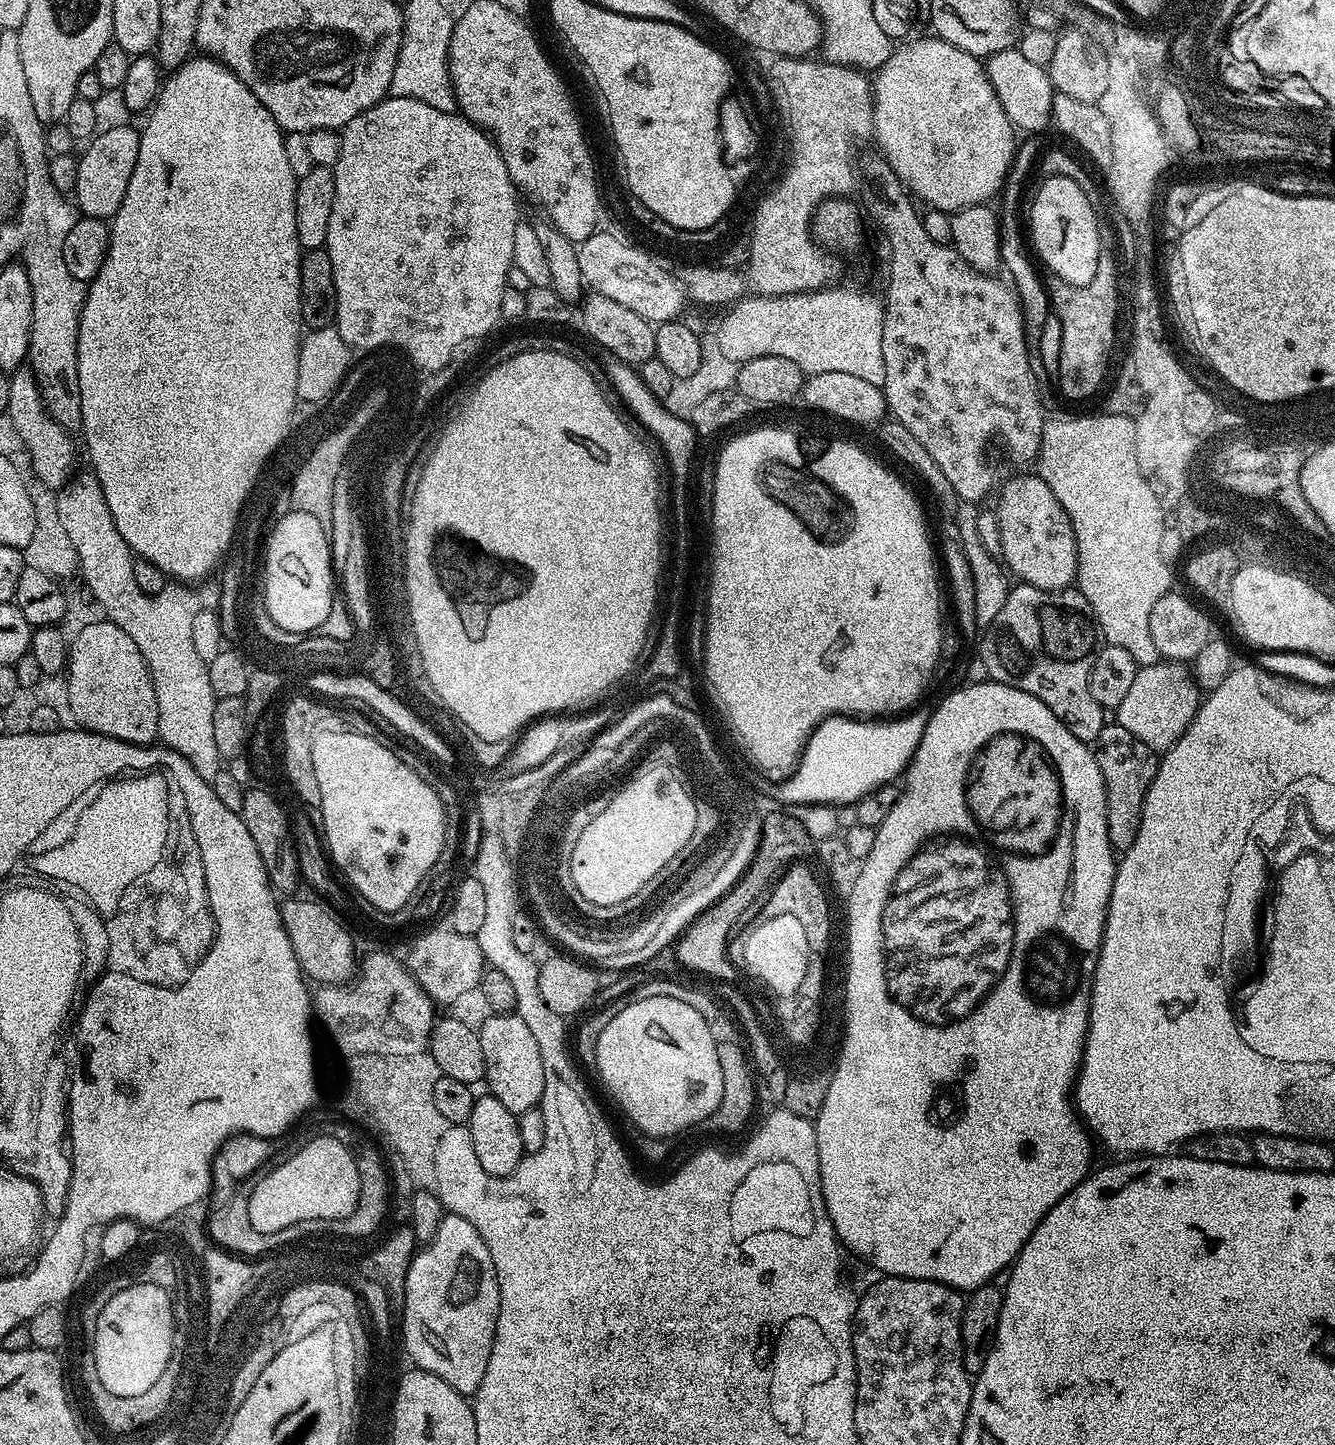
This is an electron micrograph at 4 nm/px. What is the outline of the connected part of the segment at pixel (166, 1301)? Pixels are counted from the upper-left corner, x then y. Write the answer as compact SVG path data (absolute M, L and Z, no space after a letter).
M134 1285L109 1297L106 1306L98 1315L97 1328L91 1333L92 1361L100 1363L102 1386L110 1390L110 1394L132 1395L144 1392L156 1376L164 1368L164 1360L168 1360L170 1347L170 1324L174 1320L174 1300L166 1289L154 1285Z

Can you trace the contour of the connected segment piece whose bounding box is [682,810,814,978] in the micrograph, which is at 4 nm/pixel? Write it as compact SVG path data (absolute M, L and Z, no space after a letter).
M787 810L770 813L765 820L759 821L759 825L760 844L754 858L748 863L747 870L741 874L740 881L726 895L714 901L706 911L693 918L682 933L684 964L702 978L708 978L713 973L717 976L729 976L737 968L733 957L729 955L733 937L740 929L749 927L757 919L783 873L791 865L803 861L803 856L808 851L813 851L814 842L810 834L806 834L802 822L798 822L798 818L794 818Z

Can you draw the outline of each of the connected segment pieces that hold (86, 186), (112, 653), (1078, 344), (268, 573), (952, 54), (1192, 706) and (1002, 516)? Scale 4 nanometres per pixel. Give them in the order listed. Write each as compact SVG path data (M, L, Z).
M116 124L113 128L106 128L97 131L87 141L85 148L88 149L82 154L79 153L74 204L84 216L108 222L116 215L118 206L122 206L122 198L126 198L130 174L134 174L134 162L138 162L140 132L128 124Z
M99 618L93 624L88 624L76 640L71 641L68 653L68 712L73 716L79 727L97 732L110 738L118 738L122 742L135 744L151 744L160 735L158 730L158 698L154 694L152 675L148 673L146 662L142 658L142 650L118 625L107 618Z
M1108 252L1098 254L1098 270L1086 286L1074 286L1065 280L1060 284L1052 284L1052 290L1048 294L1051 315L1060 323L1060 357L1056 360L1056 380L1060 383L1060 392L1068 400L1084 400L1092 396L1096 391L1101 391L1100 383L1105 383L1103 375L1104 355L1108 351L1108 343L1111 340L1112 312L1113 312L1113 273L1112 256Z
M288 512L273 525L267 537L268 545L264 544L262 548L265 610L284 631L315 633L330 620L334 597L334 569L326 526L305 512Z
M928 34L925 40L911 40L901 43L893 51L891 58L881 68L875 69L874 72L874 79L872 80L872 131L874 133L874 144L880 147L877 148L879 155L888 161L888 165L892 167L894 174L899 178L900 183L908 189L909 193L921 205L924 203L924 206L928 208L936 208L940 212L951 214L960 212L966 206L991 201L993 199L991 196L995 192L997 195L1003 189L1008 179L1008 173L1013 171L1014 157L1018 147L1018 139L1016 140L1018 132L1010 122L1006 110L1002 110L1002 102L998 102L998 94L990 82L988 69L982 63L981 57L966 54L966 50L958 50L958 46L950 46L950 42L939 39L935 35Z
M1157 662L1137 667L1130 690L1115 705L1115 723L1120 724L1134 738L1146 742L1146 746L1167 750L1178 738L1182 738L1202 703L1202 692L1193 673L1180 662Z
M1038 474L1032 476L1016 476L1004 484L1000 492L1000 505L994 508L998 518L998 530L1002 538L1000 556L1006 565L1007 571L1017 581L1038 586L1038 590L1047 592L1060 592L1069 587L1075 581L1078 558L1076 557L1076 539L1074 538L1074 526L1070 526L1070 518L1066 510L1054 498L1054 490L1046 486L1046 482Z

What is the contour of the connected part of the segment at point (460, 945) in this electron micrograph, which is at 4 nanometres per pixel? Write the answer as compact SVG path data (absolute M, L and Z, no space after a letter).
M443 926L413 942L412 949L406 955L406 967L424 993L437 1005L443 1006L451 1000L459 1001L481 983L486 961L475 936L463 936Z

